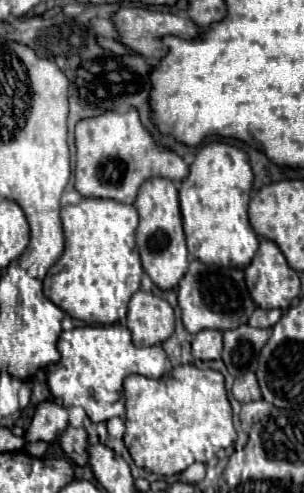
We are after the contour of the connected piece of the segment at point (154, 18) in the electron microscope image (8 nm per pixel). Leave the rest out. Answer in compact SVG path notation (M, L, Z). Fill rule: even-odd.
M122 5L111 17L115 29L117 29L117 41L123 43L127 49L131 49L137 55L143 57L157 57L161 59L167 53L167 47L161 43L161 37L175 35L181 39L191 39L199 35L199 27L184 15L176 15L170 12L163 12L149 9L147 7L124 6Z

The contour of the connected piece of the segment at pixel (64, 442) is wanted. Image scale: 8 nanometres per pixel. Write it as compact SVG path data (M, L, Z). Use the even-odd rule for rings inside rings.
M67 427L63 433L61 433L61 449L65 451L65 455L79 467L85 467L89 465L89 453L87 453L87 447L89 447L89 437L87 437L87 431L83 427Z

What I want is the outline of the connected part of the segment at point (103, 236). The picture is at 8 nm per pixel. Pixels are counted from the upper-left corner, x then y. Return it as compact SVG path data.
M87 199L61 207L65 251L43 279L49 297L67 315L85 323L119 323L127 315L127 303L139 289L143 267L135 245L137 209L111 199Z

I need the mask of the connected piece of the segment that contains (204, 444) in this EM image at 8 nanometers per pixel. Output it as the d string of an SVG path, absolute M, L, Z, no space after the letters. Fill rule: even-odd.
M179 365L161 379L129 375L123 389L127 407L125 447L137 467L155 475L181 473L195 461L207 463L217 451L227 449L237 439L231 405L219 371Z

